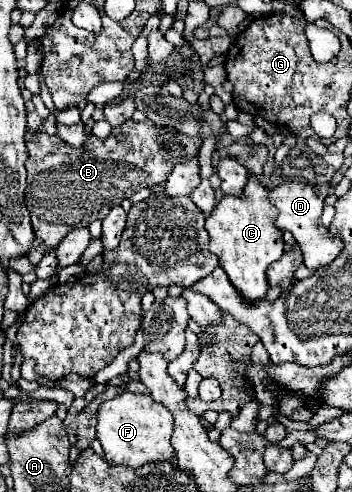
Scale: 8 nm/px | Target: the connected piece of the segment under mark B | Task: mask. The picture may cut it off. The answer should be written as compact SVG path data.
M149 119L143 123L125 121L123 125L113 127L107 139L97 139L91 135L81 147L67 145L57 135L47 135L43 129L27 131L25 139L29 149L29 159L25 163L25 205L29 209L31 227L35 233L35 243L25 255L35 251L39 245L45 245L43 253L49 253L69 231L87 227L97 219L105 219L111 211L111 201L129 199L135 191L165 181L175 163L187 161L187 157L191 157L201 145L199 137L179 135L181 147L175 147L171 141L171 149L185 149L187 155L167 155L161 151L163 137L159 127Z

